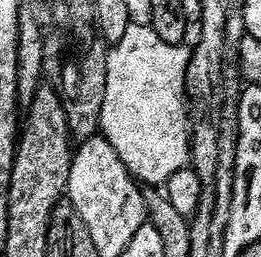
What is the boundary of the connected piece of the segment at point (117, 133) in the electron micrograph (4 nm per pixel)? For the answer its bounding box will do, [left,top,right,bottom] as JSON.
[100,23,191,187]

